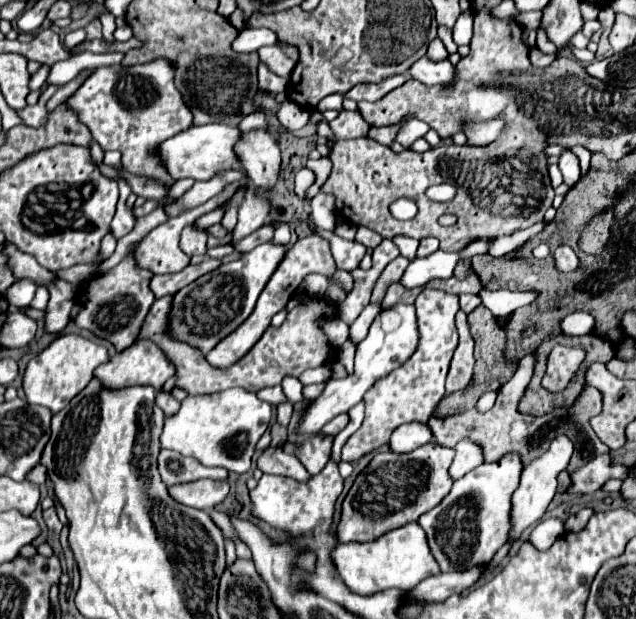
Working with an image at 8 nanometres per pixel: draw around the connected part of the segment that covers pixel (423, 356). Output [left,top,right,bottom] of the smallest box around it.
[342,288,460,462]

